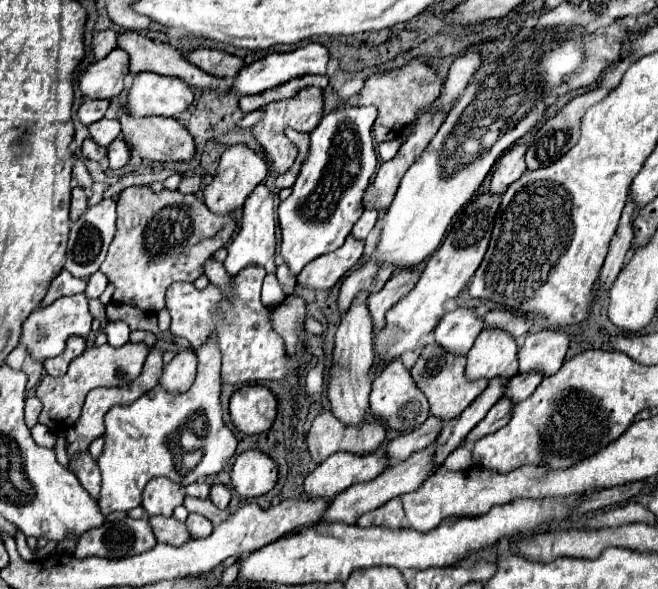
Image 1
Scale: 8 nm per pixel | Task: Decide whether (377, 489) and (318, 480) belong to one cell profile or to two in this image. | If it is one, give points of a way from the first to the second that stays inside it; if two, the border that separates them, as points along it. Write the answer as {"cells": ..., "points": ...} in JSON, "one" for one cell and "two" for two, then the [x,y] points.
{"cells":"two","points":[[329,501],[332,501],[340,492],[347,490],[354,484],[375,480],[386,470],[387,465]]}

